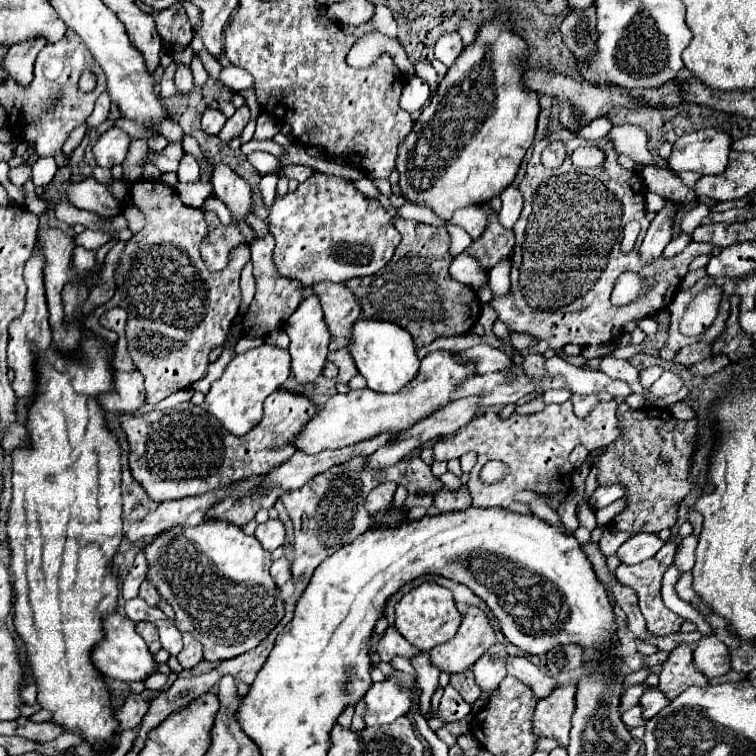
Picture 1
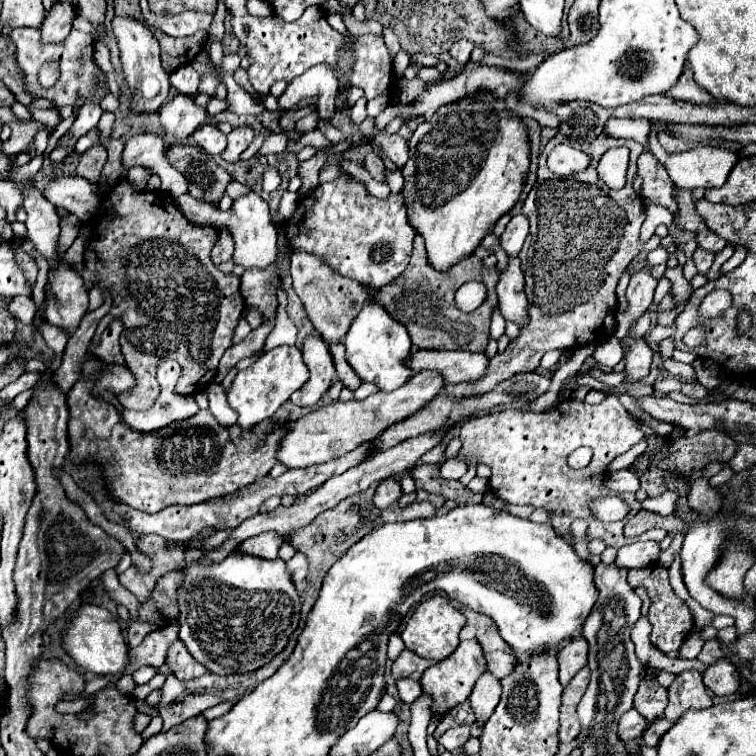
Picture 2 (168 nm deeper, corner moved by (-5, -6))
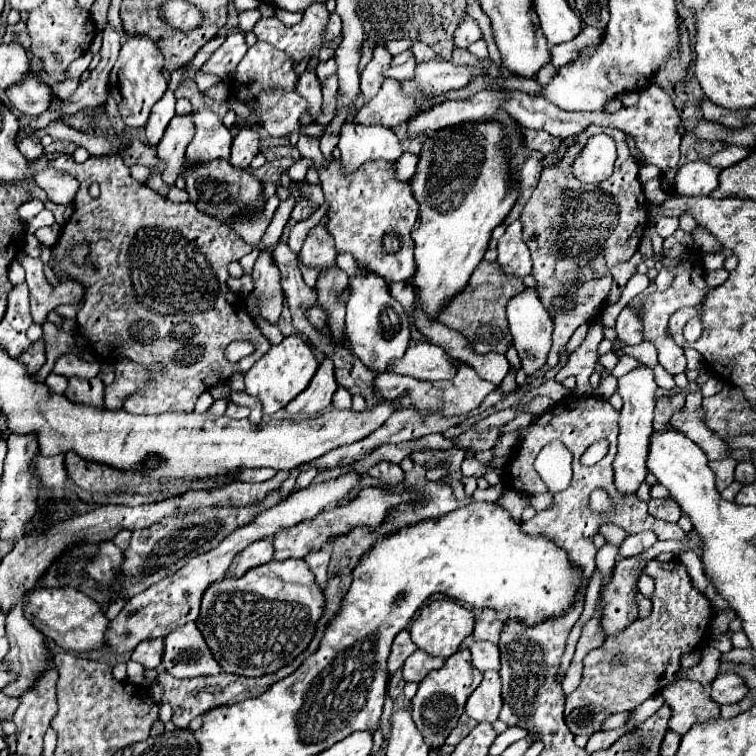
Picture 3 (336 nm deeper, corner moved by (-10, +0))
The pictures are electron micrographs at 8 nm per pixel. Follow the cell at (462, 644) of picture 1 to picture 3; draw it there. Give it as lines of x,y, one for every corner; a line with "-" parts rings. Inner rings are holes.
462,647
452,657
446,659
442,669
428,673
418,687
418,693
412,699
412,719
422,733
428,747
442,747
444,739
456,727
458,717
464,713
466,699
482,681
482,673
470,665
470,649

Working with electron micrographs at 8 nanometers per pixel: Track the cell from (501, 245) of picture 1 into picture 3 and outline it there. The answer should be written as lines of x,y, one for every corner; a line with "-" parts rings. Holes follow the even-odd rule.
526,287
522,293
514,295
508,301
506,317
508,317
508,323
510,323
510,333
512,333
514,345
518,349
518,357
522,361
522,369
530,375
546,363
546,353
552,345
552,319
548,315
548,311
542,307
534,287

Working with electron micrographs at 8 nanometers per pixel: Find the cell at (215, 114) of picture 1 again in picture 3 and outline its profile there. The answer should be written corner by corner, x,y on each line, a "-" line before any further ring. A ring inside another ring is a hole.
196,111
194,123
196,135
186,149
186,165
212,159
228,159
232,133
228,127
224,127
222,119
218,119
212,111

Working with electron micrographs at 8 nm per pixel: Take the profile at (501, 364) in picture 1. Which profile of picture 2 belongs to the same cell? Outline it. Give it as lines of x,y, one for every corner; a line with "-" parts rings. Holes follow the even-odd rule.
419,349
405,359
413,375
421,371
437,371
445,383
465,383
485,373
489,359
483,353
469,351
427,351

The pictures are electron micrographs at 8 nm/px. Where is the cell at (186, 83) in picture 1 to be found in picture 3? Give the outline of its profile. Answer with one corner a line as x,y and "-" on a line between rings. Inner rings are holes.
192,113
188,115
174,115
174,119
170,121
162,141
158,143
158,157
164,159
166,163
166,171
162,173
162,179
166,183
174,183
182,163
184,163
184,151
188,141
192,141
194,137
194,119

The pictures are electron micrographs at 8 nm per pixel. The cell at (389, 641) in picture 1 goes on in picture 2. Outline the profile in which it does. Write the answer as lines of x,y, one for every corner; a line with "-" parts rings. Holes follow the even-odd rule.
405,649
405,651
397,657
397,661
393,663
391,673
393,673
393,679
395,679
395,681
397,681
397,679
405,679
405,677
419,681
421,675
423,675
423,671
429,669
431,665
433,665
433,661
427,661
427,659
419,657
419,655
415,655
413,651
407,651
407,649

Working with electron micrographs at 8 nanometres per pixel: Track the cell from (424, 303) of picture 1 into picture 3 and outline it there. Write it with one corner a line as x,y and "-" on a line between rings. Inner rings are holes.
482,259
478,263
478,267
474,269
468,285
444,305
444,309
436,315
436,321
462,333
466,337
468,345
476,353
490,353
490,351
506,353
506,347
512,341
512,337
510,337
504,309
506,309
508,299
514,297
516,293
520,293
522,289
524,289
524,283
520,285
520,279
506,277
506,273
502,273
502,269
498,269
498,263
490,263
490,261

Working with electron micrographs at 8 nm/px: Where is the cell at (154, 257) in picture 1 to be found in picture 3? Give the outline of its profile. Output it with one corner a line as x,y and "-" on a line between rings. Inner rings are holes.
56,155
50,165
74,175
82,185
74,199
74,213
56,243
56,251
64,251
64,257
58,257
62,261
60,269
86,287
86,303
76,317
78,327
82,333
88,333
90,347
96,355
128,357
152,371
146,387
126,399
124,410
134,415
192,413
200,393
230,379
236,371
246,373
270,349
270,341
260,333
240,297
232,293
226,283
230,277
226,269
228,263
250,253
250,247
228,227
228,223
214,221
200,213
190,201
172,203
150,187
140,185
130,175
130,167
124,165
120,155
90,157
86,163
76,163
72,155
-
92,183
100,185
98,197
88,193
-
80,241
86,241
92,249
90,261
82,267
68,255
-
238,339
246,339
256,347
250,361
244,361
244,367
236,367
224,357
224,349

